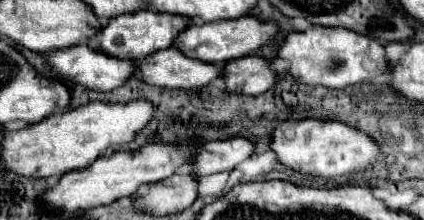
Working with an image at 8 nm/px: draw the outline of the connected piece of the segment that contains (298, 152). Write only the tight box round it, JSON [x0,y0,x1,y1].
[271,119,381,177]

